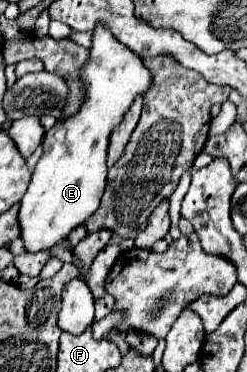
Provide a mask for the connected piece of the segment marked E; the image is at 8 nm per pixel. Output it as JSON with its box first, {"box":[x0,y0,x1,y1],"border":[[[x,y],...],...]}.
{"box":[19,23,153,251],"border":[[[97,23],[89,59],[81,67],[81,83],[87,91],[85,103],[69,119],[57,121],[43,139],[43,155],[35,165],[27,193],[21,199],[19,225],[21,239],[29,251],[51,249],[71,229],[85,223],[99,207],[99,199],[107,181],[107,145],[113,129],[123,121],[131,103],[149,91],[153,79],[145,69],[143,59],[123,47],[109,31],[107,23]]]}

